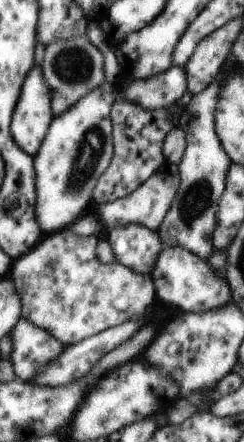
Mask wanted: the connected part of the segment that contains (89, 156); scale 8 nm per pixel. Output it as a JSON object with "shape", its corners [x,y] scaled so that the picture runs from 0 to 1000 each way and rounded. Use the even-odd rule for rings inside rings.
{"shape":[[[430,181],[418,195],[373,204],[262,258],[234,262],[193,299],[189,319],[139,353],[148,389],[148,493],[180,532],[270,518],[348,484],[410,403],[471,360],[455,244],[484,224],[484,204]]]}

